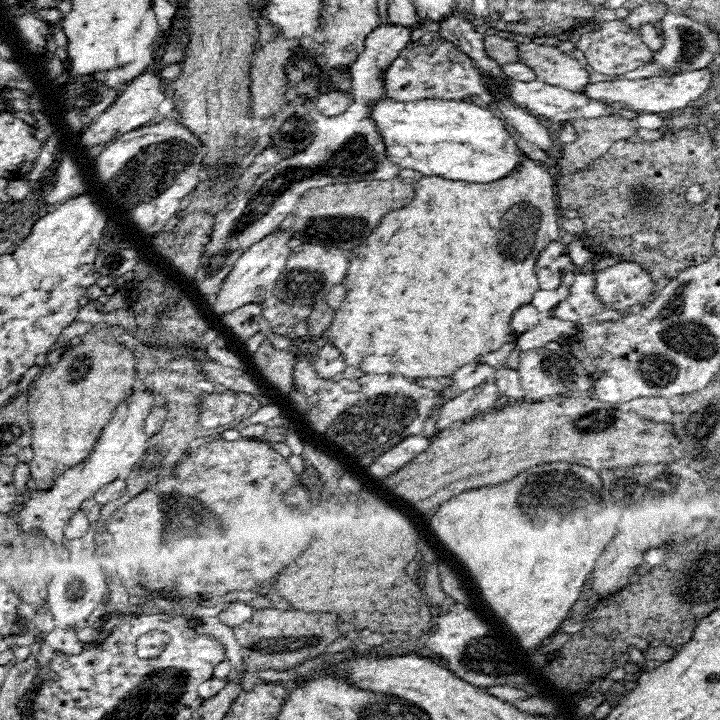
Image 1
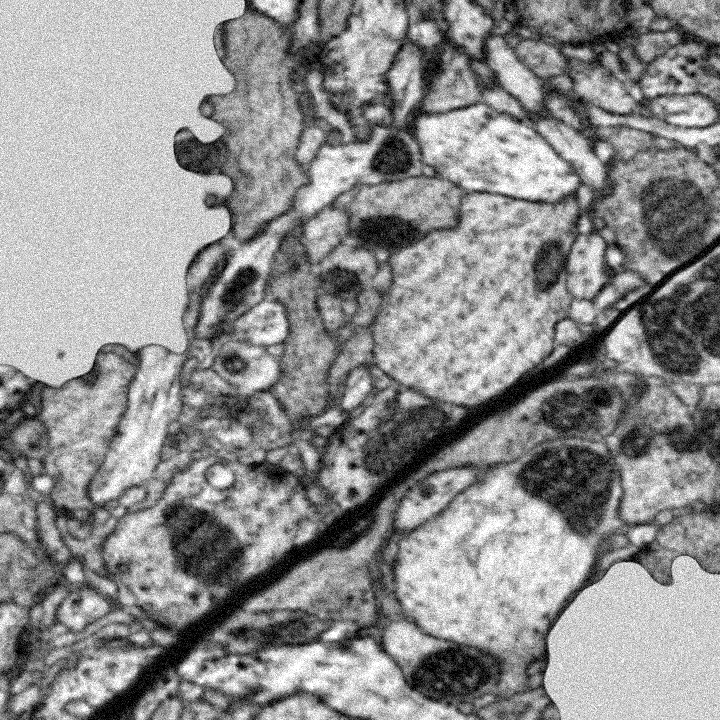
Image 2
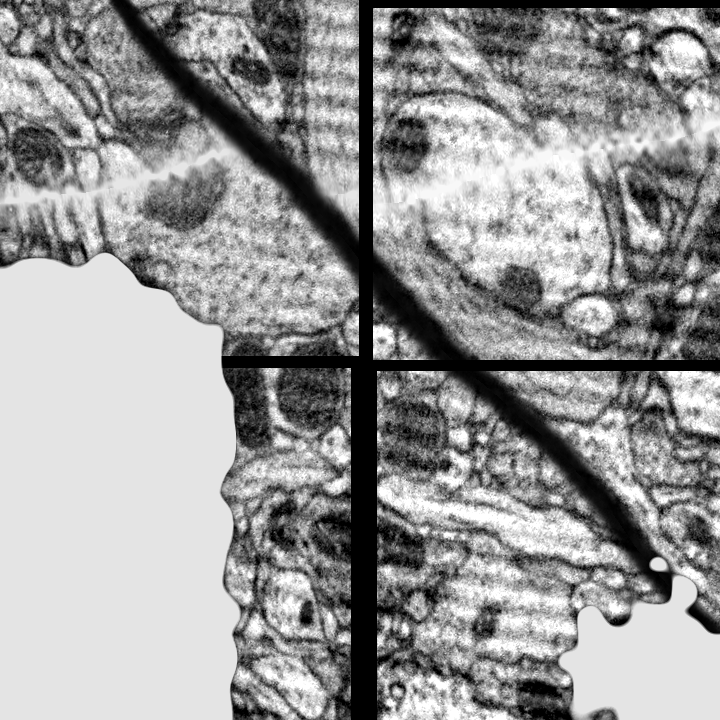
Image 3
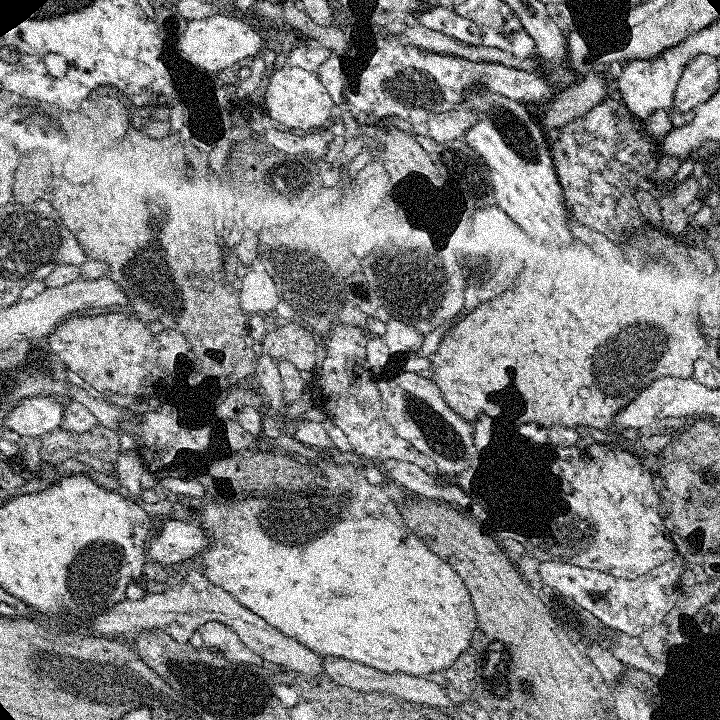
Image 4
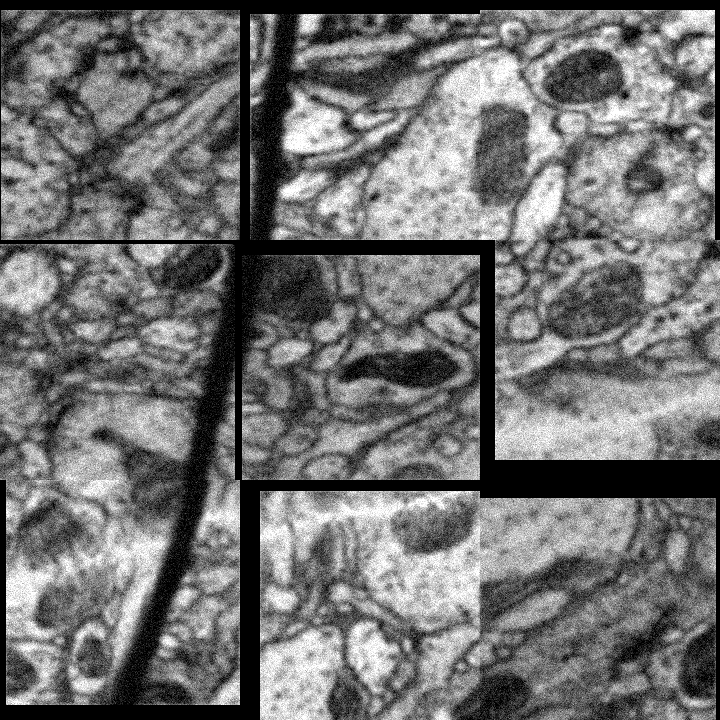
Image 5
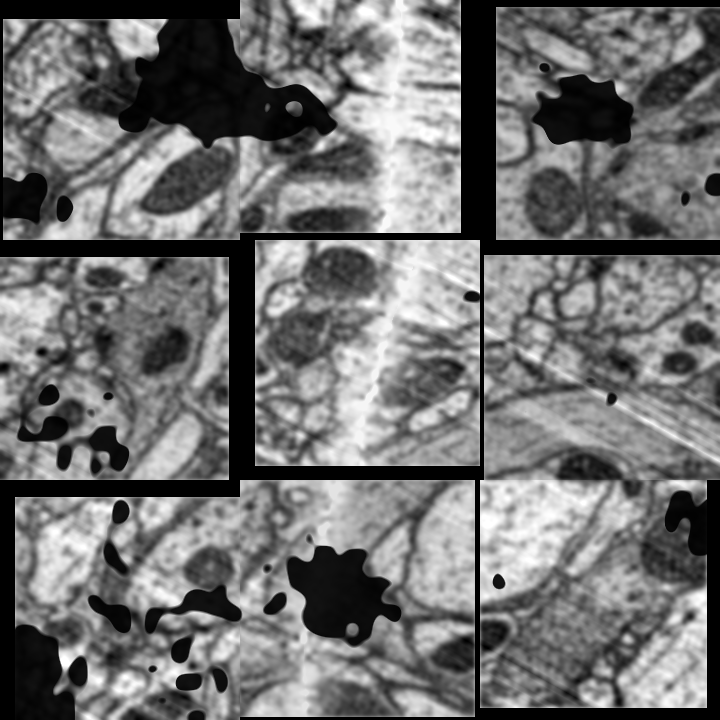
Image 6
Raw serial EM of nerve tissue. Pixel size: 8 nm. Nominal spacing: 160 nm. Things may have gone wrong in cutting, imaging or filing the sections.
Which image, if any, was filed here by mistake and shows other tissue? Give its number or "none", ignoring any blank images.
none

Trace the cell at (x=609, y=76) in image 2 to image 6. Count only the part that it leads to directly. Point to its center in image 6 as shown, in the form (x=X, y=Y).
(x=560, y=50)

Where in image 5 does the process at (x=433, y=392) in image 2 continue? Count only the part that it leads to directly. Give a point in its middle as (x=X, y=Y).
(x=452, y=199)

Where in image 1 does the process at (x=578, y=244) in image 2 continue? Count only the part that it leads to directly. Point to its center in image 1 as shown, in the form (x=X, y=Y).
(x=553, y=262)

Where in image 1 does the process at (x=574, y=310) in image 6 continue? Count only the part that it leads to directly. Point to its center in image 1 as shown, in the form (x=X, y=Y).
(x=581, y=303)

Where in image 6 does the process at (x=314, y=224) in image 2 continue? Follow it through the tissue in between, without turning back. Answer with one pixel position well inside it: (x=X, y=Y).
(x=285, y=259)

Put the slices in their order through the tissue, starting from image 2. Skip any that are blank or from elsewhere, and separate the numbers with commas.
2, 1, 6, 3, 4, 5

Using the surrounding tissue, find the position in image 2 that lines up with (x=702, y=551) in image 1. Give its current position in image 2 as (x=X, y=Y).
(x=689, y=530)

